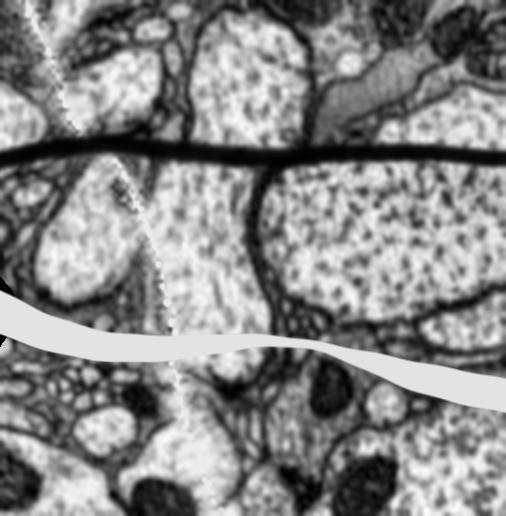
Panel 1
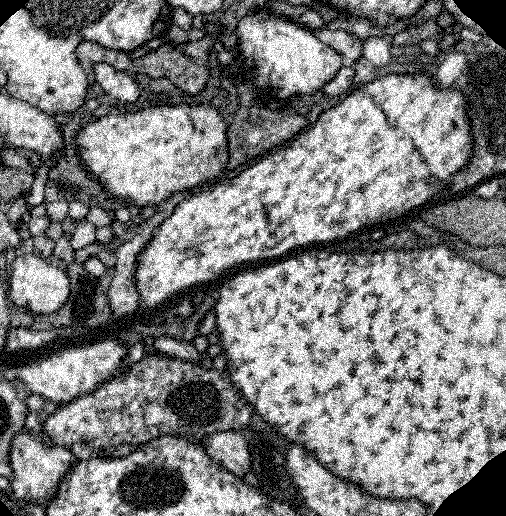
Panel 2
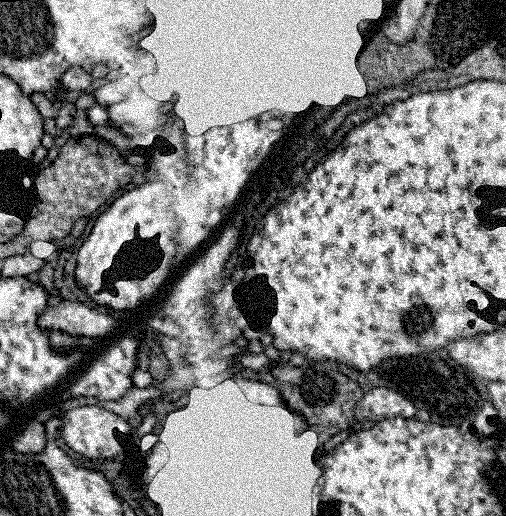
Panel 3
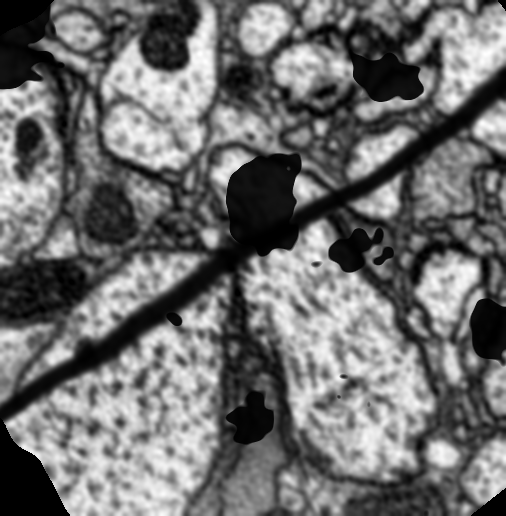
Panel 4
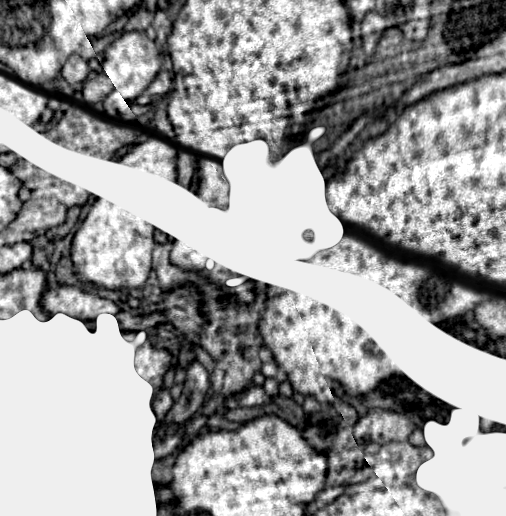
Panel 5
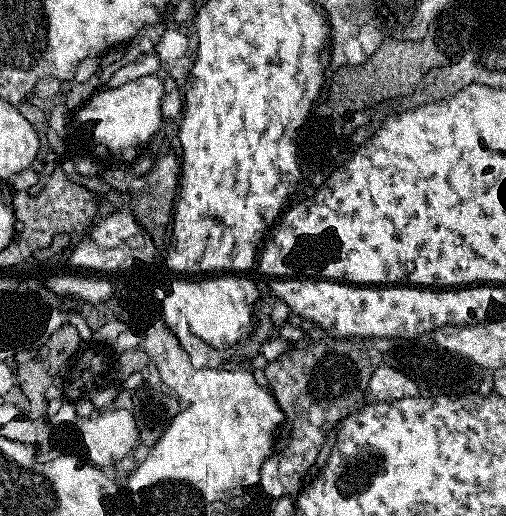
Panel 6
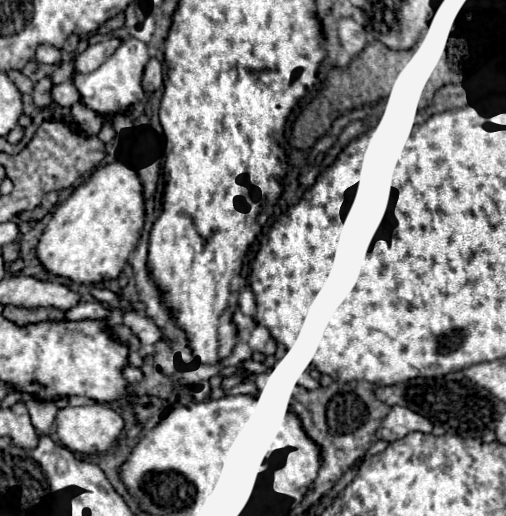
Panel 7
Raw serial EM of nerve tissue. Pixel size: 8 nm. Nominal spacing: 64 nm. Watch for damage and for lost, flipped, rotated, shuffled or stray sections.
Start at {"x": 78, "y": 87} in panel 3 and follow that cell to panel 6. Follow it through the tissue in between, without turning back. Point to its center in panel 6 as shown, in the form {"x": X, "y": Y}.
{"x": 47, "y": 87}

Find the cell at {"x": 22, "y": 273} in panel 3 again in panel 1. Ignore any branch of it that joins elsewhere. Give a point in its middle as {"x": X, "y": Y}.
{"x": 32, "y": 195}

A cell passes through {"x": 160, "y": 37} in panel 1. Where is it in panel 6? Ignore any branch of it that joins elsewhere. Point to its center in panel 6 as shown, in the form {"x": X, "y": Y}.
{"x": 146, "y": 65}

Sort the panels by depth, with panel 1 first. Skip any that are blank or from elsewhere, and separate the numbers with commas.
1, 2, 6, 4, 7, 3, 5

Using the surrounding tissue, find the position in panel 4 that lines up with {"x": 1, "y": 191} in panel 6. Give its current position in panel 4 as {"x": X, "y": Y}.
{"x": 500, "y": 154}

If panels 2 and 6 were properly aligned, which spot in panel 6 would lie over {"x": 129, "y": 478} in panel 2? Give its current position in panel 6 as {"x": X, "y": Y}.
{"x": 342, "y": 477}

